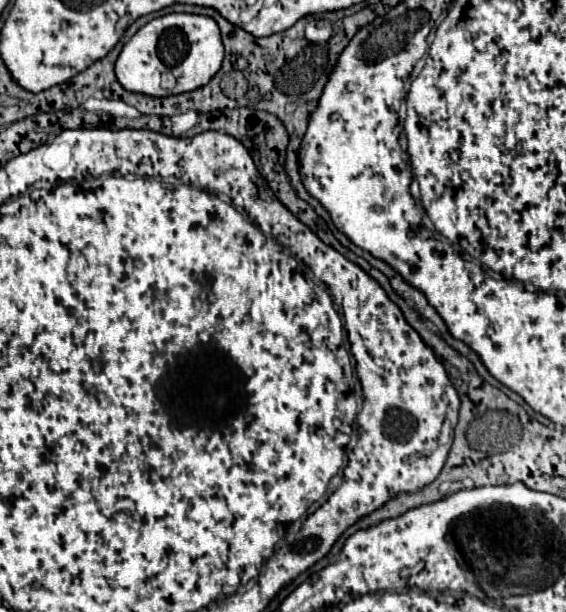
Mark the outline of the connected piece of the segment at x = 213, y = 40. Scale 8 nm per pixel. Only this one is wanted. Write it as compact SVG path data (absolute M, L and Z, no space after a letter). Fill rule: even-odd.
M167 14L147 22L123 46L115 62L115 74L119 84L129 92L165 98L205 86L219 72L221 62L223 42L219 26L213 18L197 14ZM171 78L175 84L167 88Z

